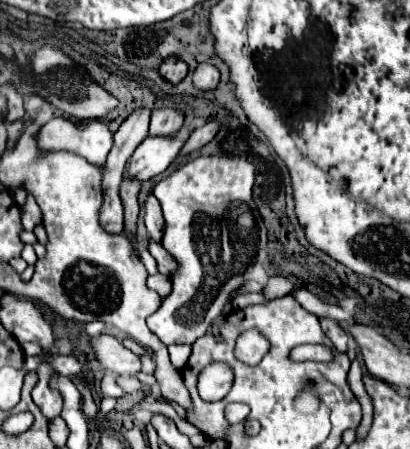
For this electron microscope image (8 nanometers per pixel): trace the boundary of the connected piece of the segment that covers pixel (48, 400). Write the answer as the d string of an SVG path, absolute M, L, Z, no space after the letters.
M40 363L36 369L38 375L38 383L32 389L32 399L38 405L38 409L42 411L42 415L52 421L54 417L58 417L62 413L62 393L58 389L50 387L50 379L56 375L54 367L50 363Z

